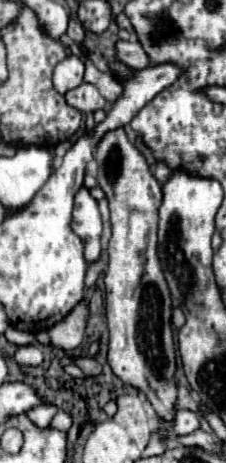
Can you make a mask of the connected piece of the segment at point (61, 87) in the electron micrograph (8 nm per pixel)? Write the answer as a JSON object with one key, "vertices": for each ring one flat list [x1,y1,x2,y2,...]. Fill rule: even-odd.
{"vertices":[[70,55,56,65,54,87,58,93,64,95,66,91,82,85,82,77,84,77,84,63,76,55]]}

